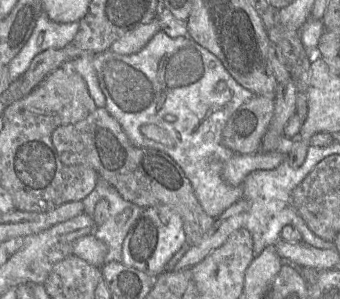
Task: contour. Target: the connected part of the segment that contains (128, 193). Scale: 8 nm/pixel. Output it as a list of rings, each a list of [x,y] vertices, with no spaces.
[[[97,107],[87,118],[52,133],[52,143],[65,165],[87,165],[110,183],[127,201],[142,208],[168,206],[181,216],[187,246],[198,244],[215,219],[198,202],[190,181],[179,165],[167,154],[134,146],[120,123],[106,108]]]

